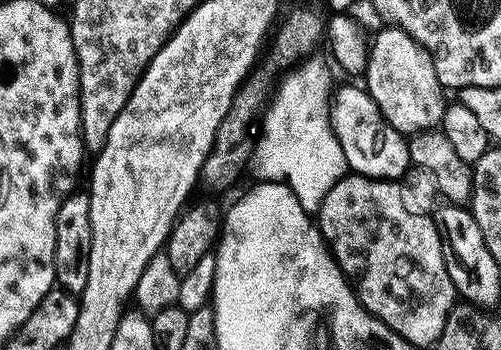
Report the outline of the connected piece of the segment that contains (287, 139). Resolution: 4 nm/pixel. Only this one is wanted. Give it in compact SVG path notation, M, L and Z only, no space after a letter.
M318 55L305 59L303 63L293 67L283 77L284 81L282 81L283 79L279 81L278 87L263 113L264 129L260 132L260 140L258 136L255 141L250 161L250 172L256 175L257 181L273 180L275 184L285 184L296 195L298 202L302 202L305 212L309 214L319 213L326 194L330 194L332 187L349 171L346 154L342 154L342 146L332 129L333 69L327 59L324 61Z

